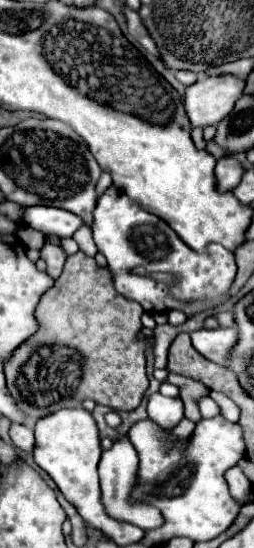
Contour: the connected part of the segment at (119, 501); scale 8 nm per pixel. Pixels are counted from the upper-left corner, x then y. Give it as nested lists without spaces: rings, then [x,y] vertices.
[[[123,435],[117,441],[113,441],[111,449],[105,449],[101,453],[99,461],[99,477],[101,477],[101,501],[107,509],[109,515],[117,521],[129,521],[133,525],[139,525],[141,529],[155,529],[163,523],[163,517],[159,509],[153,509],[151,505],[133,505],[129,503],[129,491],[135,487],[135,477],[137,477],[137,451],[131,445],[129,437]]]

